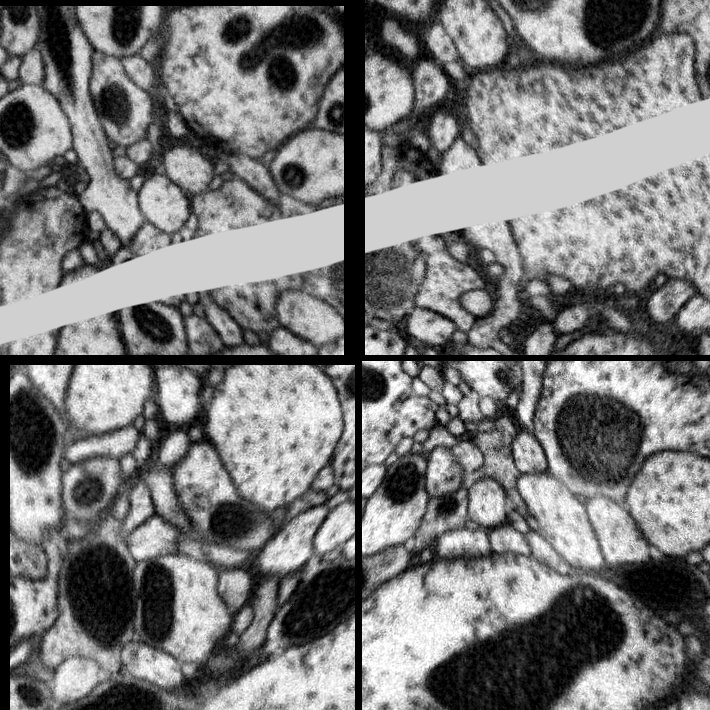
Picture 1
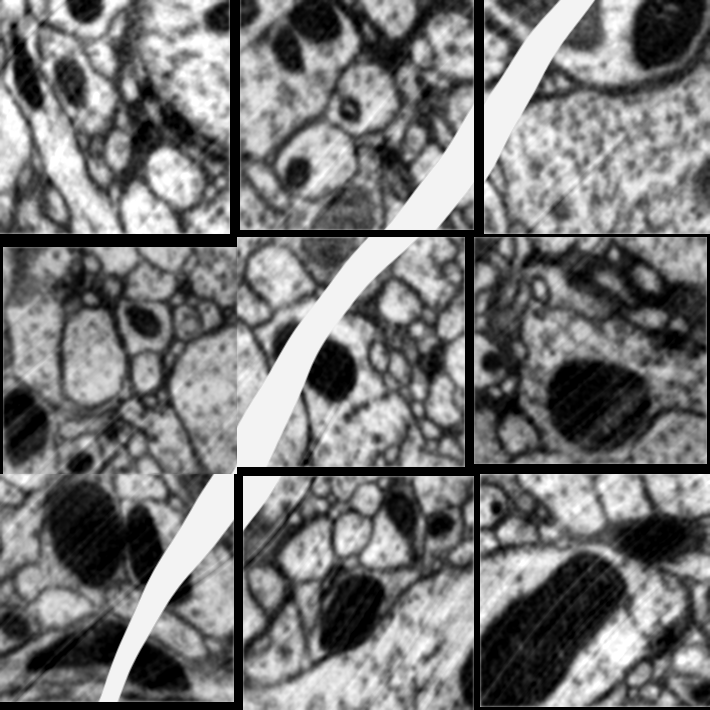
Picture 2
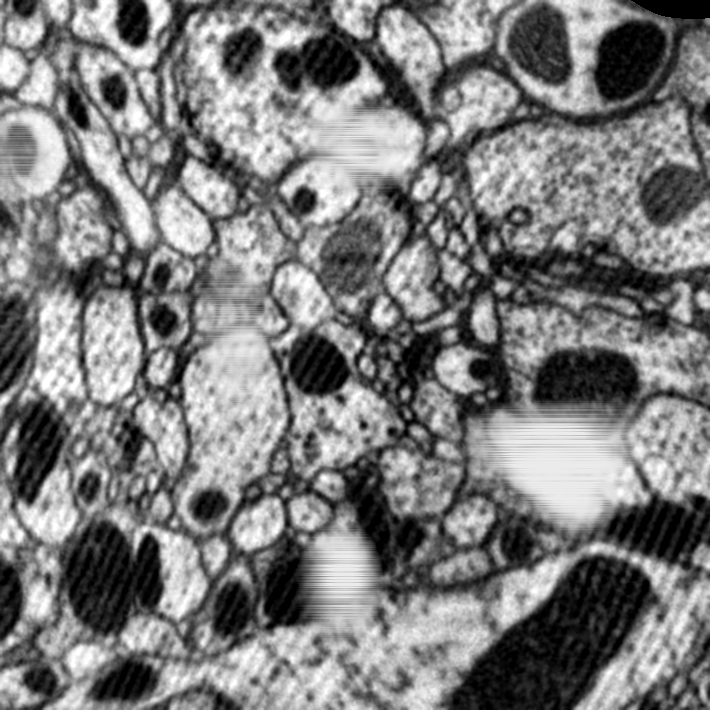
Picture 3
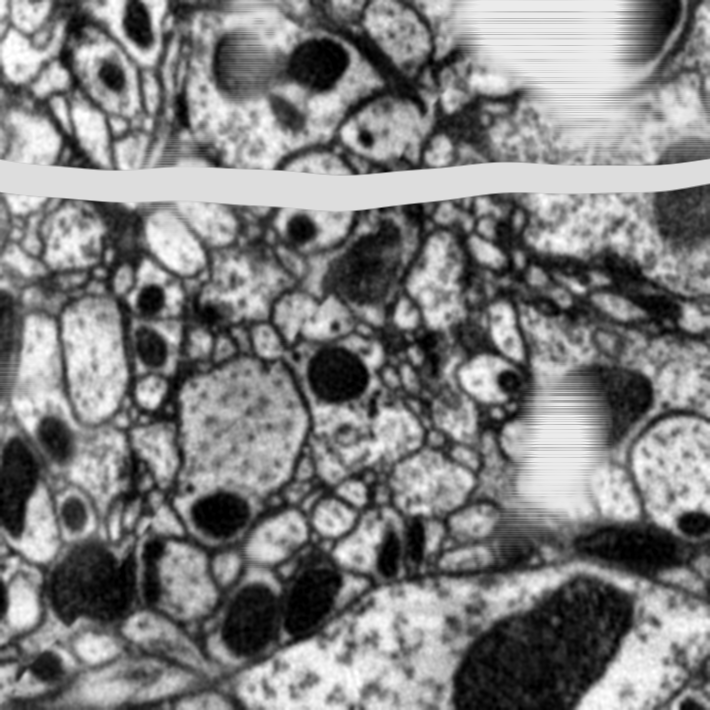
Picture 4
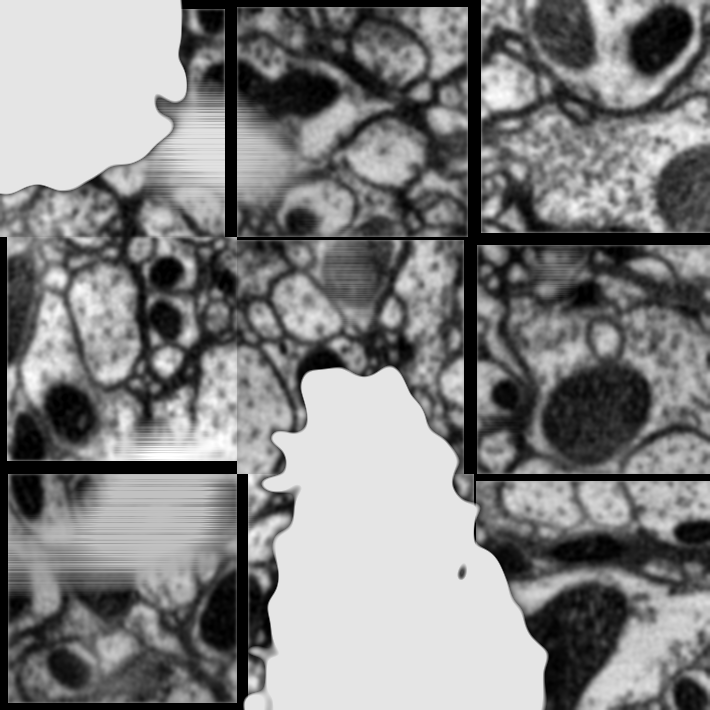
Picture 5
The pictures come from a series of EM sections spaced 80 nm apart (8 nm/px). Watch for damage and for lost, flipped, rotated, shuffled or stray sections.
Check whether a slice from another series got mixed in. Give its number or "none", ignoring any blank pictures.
none

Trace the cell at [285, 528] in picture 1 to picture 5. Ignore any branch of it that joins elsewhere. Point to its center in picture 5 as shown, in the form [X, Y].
[266, 539]

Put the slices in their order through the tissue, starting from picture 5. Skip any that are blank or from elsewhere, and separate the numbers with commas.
5, 4, 3, 2, 1

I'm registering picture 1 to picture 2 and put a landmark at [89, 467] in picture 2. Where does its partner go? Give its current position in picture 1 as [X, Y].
[97, 504]

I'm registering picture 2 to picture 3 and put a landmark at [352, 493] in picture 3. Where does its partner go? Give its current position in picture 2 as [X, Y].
[388, 503]

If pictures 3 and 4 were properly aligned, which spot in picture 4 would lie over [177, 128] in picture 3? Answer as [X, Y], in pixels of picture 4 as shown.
[172, 121]

